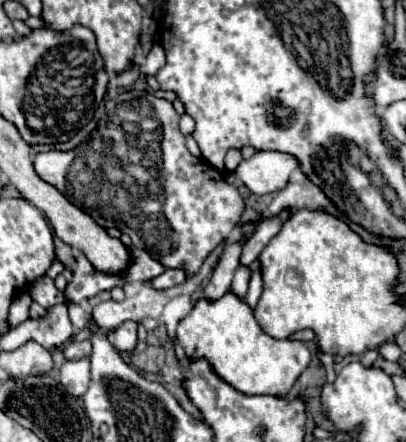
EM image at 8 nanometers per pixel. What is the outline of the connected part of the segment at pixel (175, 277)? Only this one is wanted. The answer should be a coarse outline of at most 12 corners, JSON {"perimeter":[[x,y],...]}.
{"perimeter":[[165,270],[151,280],[155,290],[183,284],[183,270]]}

